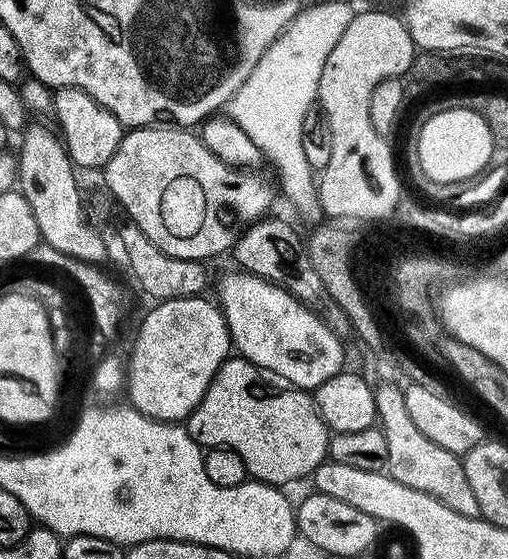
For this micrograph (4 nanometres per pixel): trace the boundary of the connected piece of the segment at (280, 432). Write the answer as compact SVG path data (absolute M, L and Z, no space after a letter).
M225 360L211 386L207 386L203 402L189 416L187 427L191 438L206 449L224 446L235 450L243 458L246 473L263 484L286 486L292 480L312 477L329 455L331 437L317 413L314 397L292 386L276 392L257 376L259 370L249 360Z

